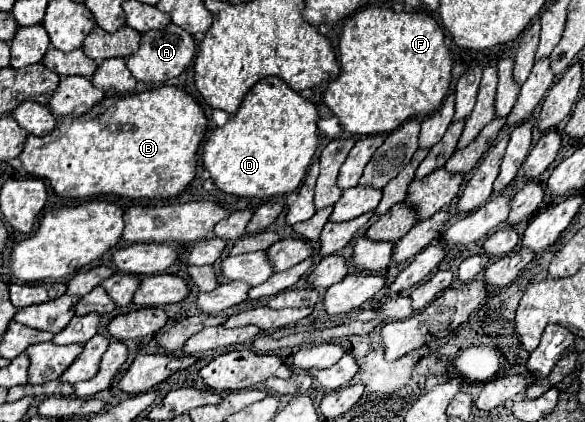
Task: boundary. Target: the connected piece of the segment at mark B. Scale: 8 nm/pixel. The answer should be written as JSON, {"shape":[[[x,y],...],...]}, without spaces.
{"shape":[[[156,87],[144,93],[110,95],[98,101],[88,113],[56,119],[56,127],[46,137],[28,135],[20,161],[26,173],[48,179],[54,193],[66,199],[84,199],[98,195],[118,195],[128,199],[168,199],[184,191],[196,173],[196,149],[206,133],[202,107],[188,93],[174,87]]]}

